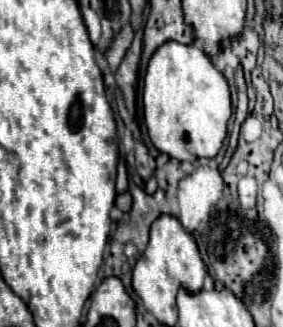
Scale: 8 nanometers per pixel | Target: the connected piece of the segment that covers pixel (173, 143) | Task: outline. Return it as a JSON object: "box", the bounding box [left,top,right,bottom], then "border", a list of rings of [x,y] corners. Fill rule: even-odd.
{"box":[144,42,230,162],"border":[[[166,42],[156,50],[144,78],[144,122],[160,152],[180,162],[214,158],[226,138],[230,114],[228,82],[198,46]]]}

